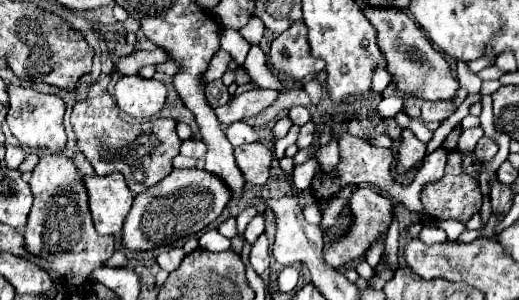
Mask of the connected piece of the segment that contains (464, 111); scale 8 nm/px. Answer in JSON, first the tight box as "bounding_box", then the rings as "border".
{"bounding_box":[426,93,480,156],"border":[[[480,93],[478,95],[468,95],[464,99],[464,103],[456,109],[456,111],[446,120],[444,120],[440,126],[434,131],[433,138],[426,146],[426,156],[434,152],[437,148],[441,146],[446,136],[451,132],[457,123],[461,122],[466,115],[468,115],[468,109],[472,103],[480,101]]]}

